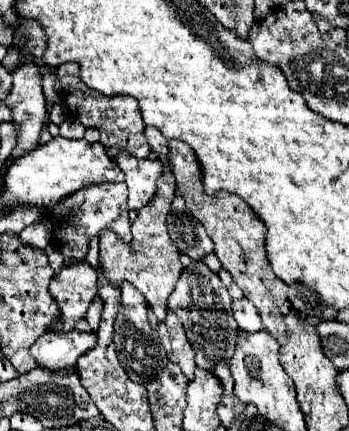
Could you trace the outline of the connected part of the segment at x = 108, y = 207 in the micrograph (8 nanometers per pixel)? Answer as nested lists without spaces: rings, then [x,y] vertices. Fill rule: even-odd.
[[[107,183],[107,185],[89,185],[77,191],[75,195],[69,195],[59,205],[49,207],[49,215],[57,223],[69,223],[69,229],[53,229],[55,231],[55,245],[63,253],[65,263],[69,265],[75,259],[85,259],[89,251],[91,237],[99,235],[103,227],[113,229],[125,243],[131,241],[131,221],[129,221],[129,209],[127,209],[127,185],[125,183]]]

